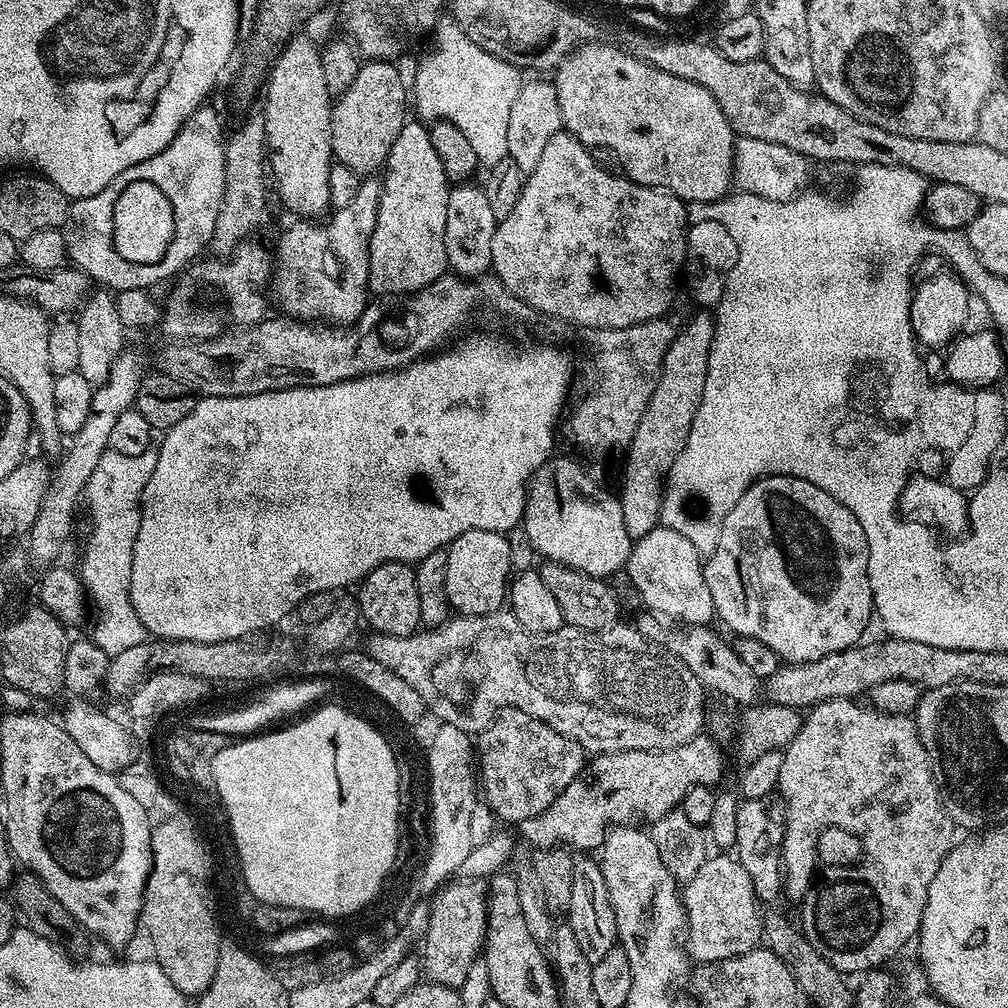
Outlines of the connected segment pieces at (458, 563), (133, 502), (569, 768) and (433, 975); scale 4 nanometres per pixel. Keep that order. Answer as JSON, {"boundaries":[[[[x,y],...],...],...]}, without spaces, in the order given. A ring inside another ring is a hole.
{"boundaries":[[[[466,530],[449,544],[446,558],[446,598],[453,613],[481,616],[505,607],[510,587],[510,542],[503,532]]],[[[155,447],[146,449],[142,454],[118,454],[109,450],[102,454],[102,458],[98,458],[98,466],[94,466],[94,474],[90,474],[90,482],[86,482],[84,487],[82,500],[85,505],[88,503],[92,529],[84,540],[84,553],[80,556],[78,575],[88,593],[94,616],[96,612],[90,638],[95,644],[102,646],[102,650],[106,650],[110,658],[122,654],[122,650],[130,650],[130,646],[138,646],[150,636],[130,602],[130,566],[134,562],[134,538],[138,538],[140,502],[144,498],[146,482],[150,482],[150,474],[154,474],[154,466],[158,466],[158,451]]],[[[504,708],[494,718],[494,722],[490,722],[490,726],[486,726],[486,730],[479,733],[478,736],[478,784],[482,789],[483,799],[491,806],[492,811],[496,813],[501,821],[506,820],[510,824],[516,824],[516,826],[523,825],[525,820],[542,814],[542,810],[546,810],[551,806],[554,802],[554,798],[558,798],[558,794],[562,794],[562,790],[566,790],[566,786],[570,786],[570,782],[574,782],[574,778],[584,771],[585,763],[586,753],[584,747],[582,747],[580,743],[576,740],[569,740],[568,737],[562,734],[558,734],[550,726],[546,726],[546,722],[542,722],[538,718],[526,714],[526,710]]],[[[456,878],[444,884],[431,901],[428,929],[422,937],[423,975],[431,983],[458,990],[462,982],[466,982],[470,964],[481,955],[486,933],[488,933],[488,898],[485,885],[467,878]]]]}

